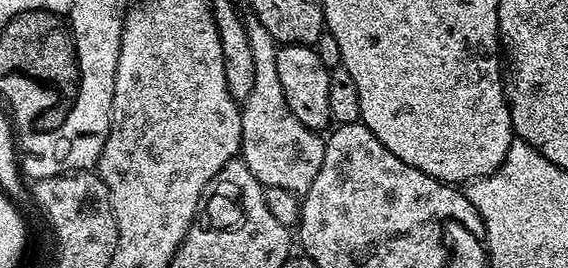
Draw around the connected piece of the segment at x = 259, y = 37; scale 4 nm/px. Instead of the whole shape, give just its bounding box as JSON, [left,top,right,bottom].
[240,18,325,194]

